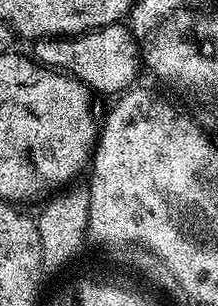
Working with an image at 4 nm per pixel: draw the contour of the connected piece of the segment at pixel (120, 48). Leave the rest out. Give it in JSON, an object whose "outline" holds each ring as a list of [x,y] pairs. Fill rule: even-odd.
{"outline":[[[124,24],[101,26],[98,30],[89,30],[87,34],[42,38],[35,46],[34,57],[40,65],[71,74],[97,95],[116,96],[129,89],[135,83],[132,81],[136,78],[136,69],[142,66],[136,38]]]}

